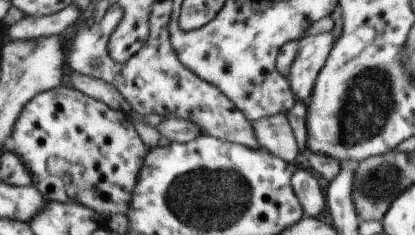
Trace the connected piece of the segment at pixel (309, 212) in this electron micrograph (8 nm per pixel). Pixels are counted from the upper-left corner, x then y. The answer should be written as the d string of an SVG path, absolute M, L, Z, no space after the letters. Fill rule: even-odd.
M297 169L290 179L298 204L301 205L305 218L316 218L324 207L325 199L317 180L305 170Z

